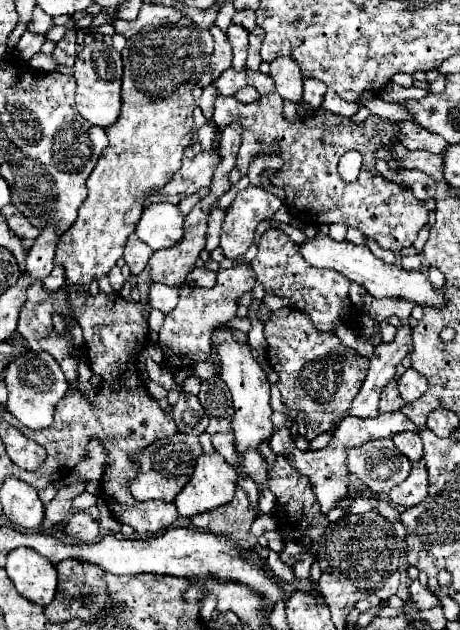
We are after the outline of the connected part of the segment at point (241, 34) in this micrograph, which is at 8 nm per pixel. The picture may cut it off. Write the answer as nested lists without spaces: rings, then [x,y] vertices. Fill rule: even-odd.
[[[232,24],[226,32],[232,48],[234,48],[234,60],[232,60],[232,68],[234,70],[244,70],[246,66],[246,52],[248,52],[248,30]]]

